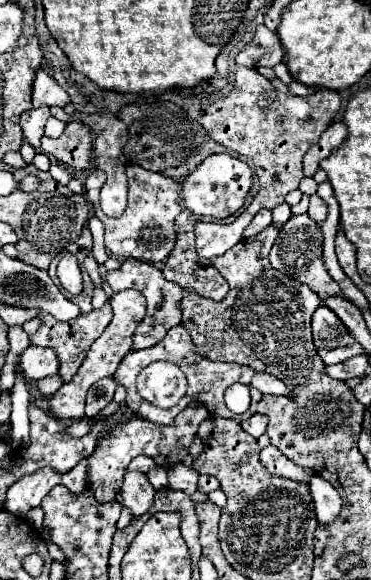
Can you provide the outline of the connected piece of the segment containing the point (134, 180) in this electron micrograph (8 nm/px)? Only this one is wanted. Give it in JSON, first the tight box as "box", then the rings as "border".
{"box":[85,155,253,263],"border":[[[211,155],[205,159],[187,179],[185,183],[175,183],[173,179],[147,171],[139,165],[127,167],[129,179],[129,203],[125,213],[119,219],[107,217],[99,205],[99,191],[103,187],[103,171],[93,169],[85,181],[85,193],[95,207],[95,215],[105,225],[105,247],[111,255],[121,259],[139,259],[145,263],[161,263],[171,255],[175,247],[175,217],[181,213],[183,207],[189,207],[193,213],[211,215],[217,219],[225,219],[235,215],[243,205],[253,187],[253,171],[251,167],[233,157],[233,155]]]}

